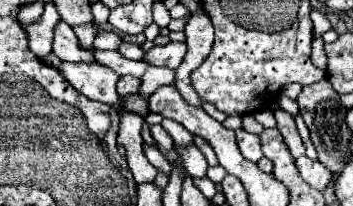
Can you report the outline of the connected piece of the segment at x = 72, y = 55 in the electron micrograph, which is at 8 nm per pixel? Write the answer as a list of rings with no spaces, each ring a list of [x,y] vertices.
[[[58,21],[54,27],[54,41],[52,41],[52,53],[62,59],[62,61],[86,61],[92,63],[94,61],[94,51],[82,51],[78,47],[78,39],[72,31],[70,25],[66,25],[64,21]]]

